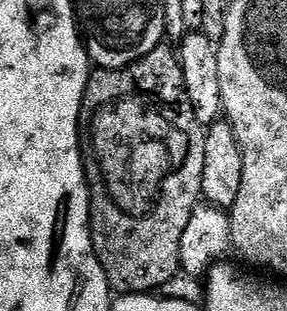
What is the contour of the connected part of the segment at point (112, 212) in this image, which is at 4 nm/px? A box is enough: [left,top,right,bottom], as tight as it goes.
[78,45,206,295]

